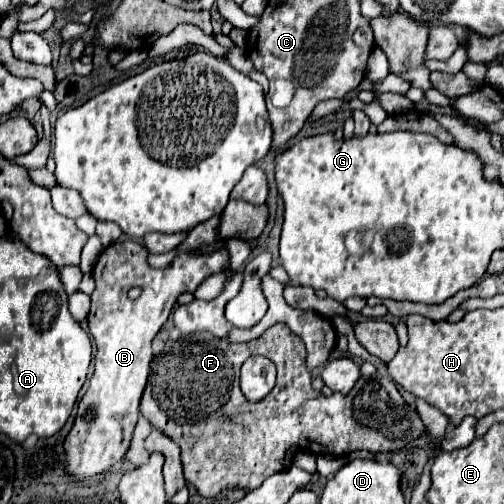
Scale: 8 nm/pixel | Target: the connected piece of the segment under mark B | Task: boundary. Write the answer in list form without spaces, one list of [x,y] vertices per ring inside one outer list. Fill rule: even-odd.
[[[213,216],[209,218],[205,224],[199,224],[197,228],[187,232],[187,238],[175,248],[177,256],[175,260],[163,268],[151,268],[147,262],[147,248],[143,244],[139,244],[137,240],[125,238],[119,240],[115,244],[111,244],[109,248],[103,250],[103,254],[99,256],[95,268],[93,268],[93,278],[95,278],[95,290],[91,294],[91,312],[87,316],[89,322],[89,334],[95,340],[95,366],[93,366],[93,376],[89,378],[89,386],[87,392],[83,394],[83,398],[79,400],[77,406],[77,416],[73,422],[71,432],[65,438],[65,470],[69,474],[73,474],[77,480],[85,480],[85,482],[93,482],[93,478],[101,476],[103,472],[111,470],[111,466],[121,460],[129,448],[131,442],[131,434],[133,428],[137,424],[139,418],[139,400],[141,394],[145,390],[147,384],[147,376],[151,372],[151,360],[153,360],[153,350],[151,350],[151,342],[157,336],[157,332],[163,328],[163,324],[169,318],[169,312],[173,308],[173,304],[177,302],[177,298],[183,292],[193,292],[201,286],[201,282],[205,278],[209,278],[211,274],[221,272],[227,264],[229,264],[229,250],[227,250],[227,240],[229,238],[221,238],[219,236],[219,226],[221,226],[221,216]],[[219,244],[217,250],[213,250],[211,254],[197,254],[199,248],[203,246],[215,246]],[[131,288],[141,288],[141,296],[137,300],[129,300],[127,292]]]

